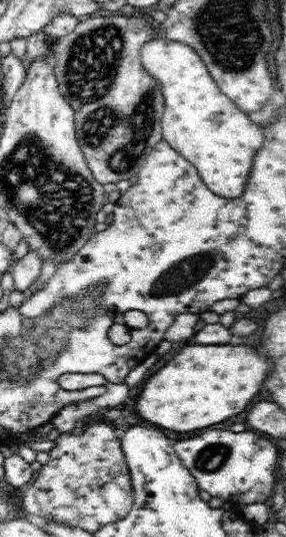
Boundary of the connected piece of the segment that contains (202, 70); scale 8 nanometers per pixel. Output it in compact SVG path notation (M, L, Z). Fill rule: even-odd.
M161 38L148 40L141 48L141 64L162 87L165 101L161 124L163 139L195 166L213 197L228 199L241 196L253 168L253 158L265 142L261 127L223 95L203 59L191 45Z

